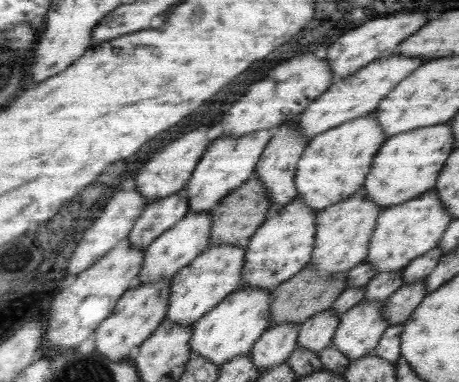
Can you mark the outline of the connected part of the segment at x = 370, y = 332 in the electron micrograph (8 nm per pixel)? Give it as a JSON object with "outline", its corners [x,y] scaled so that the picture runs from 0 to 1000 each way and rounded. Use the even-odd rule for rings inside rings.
{"outline":[[[782,788],[752,817],[736,827],[730,872],[721,882],[721,908],[743,921],[754,940],[778,942],[815,927],[813,911],[821,903],[830,874],[845,859],[843,843],[830,827],[834,806],[828,791]]]}

